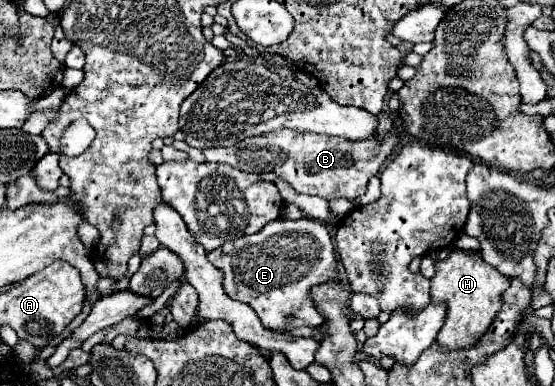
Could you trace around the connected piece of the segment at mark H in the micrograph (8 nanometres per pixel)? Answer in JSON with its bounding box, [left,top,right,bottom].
[430,249,510,349]

